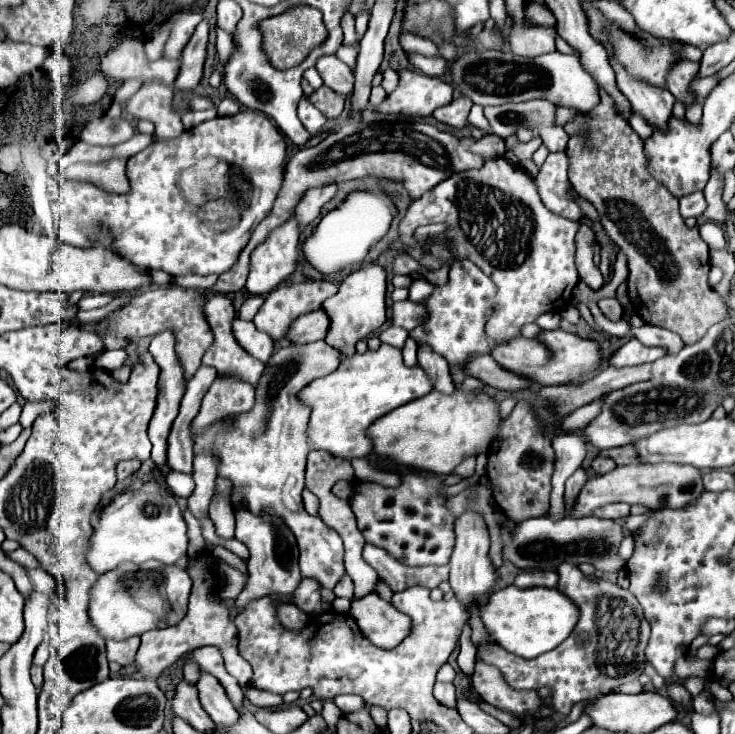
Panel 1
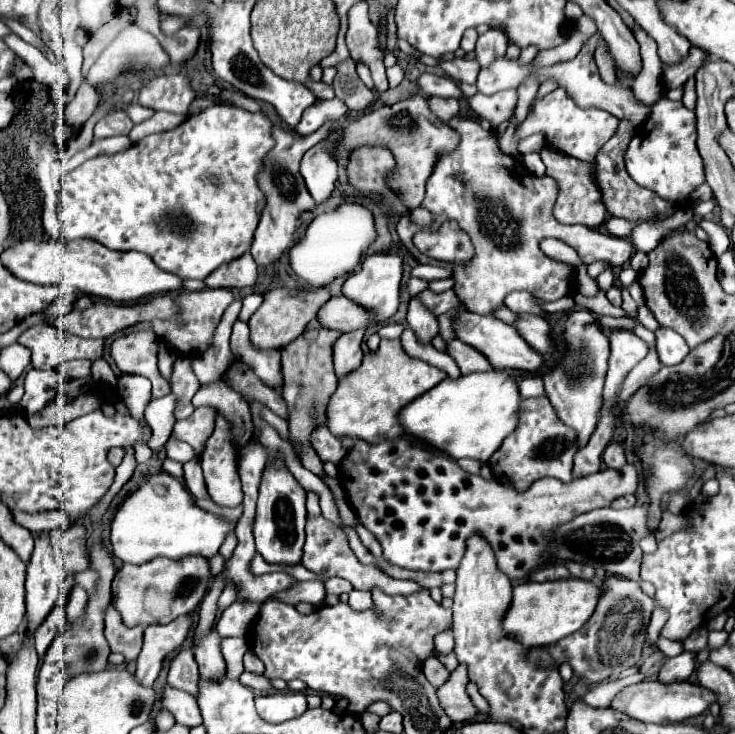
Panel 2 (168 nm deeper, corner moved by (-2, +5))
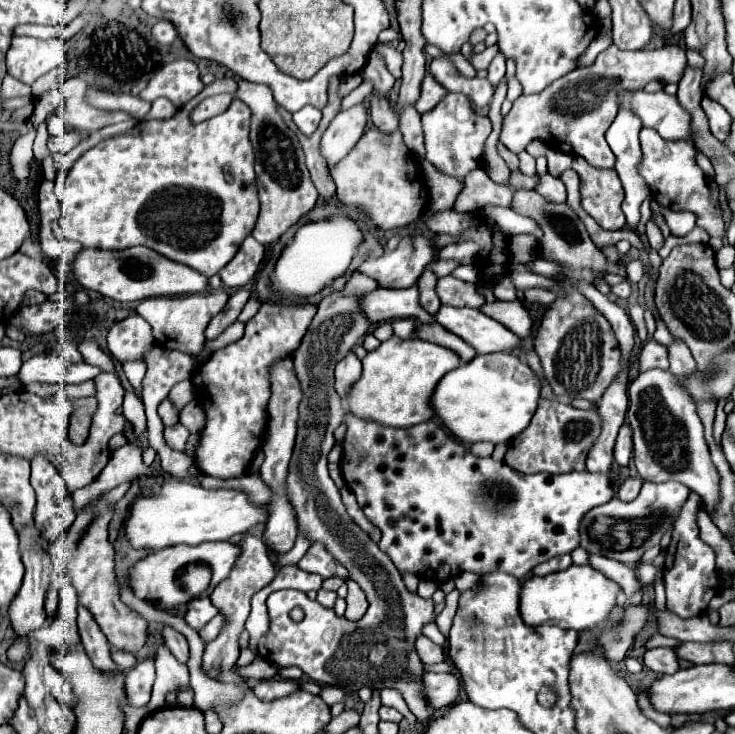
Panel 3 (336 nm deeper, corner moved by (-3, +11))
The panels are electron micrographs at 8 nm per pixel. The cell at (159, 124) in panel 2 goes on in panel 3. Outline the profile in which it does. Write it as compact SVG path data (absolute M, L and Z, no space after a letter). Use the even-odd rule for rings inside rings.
M155 99L151 111L145 117L145 121L151 121L151 119L167 119L167 117L173 117L175 113L177 113L177 107L171 101L167 101L167 99Z

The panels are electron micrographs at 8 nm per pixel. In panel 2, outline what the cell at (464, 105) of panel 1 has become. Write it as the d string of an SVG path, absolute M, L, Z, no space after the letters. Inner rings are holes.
M428 97L428 107L436 115L438 121L448 123L448 119L458 113L460 101L458 99L444 99L444 97Z

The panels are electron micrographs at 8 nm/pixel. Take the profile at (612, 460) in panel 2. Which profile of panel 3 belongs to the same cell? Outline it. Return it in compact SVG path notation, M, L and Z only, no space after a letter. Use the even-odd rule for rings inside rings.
M627 423L619 429L619 435L617 435L617 441L615 441L615 449L613 451L615 451L615 461L621 467L627 467L627 463L631 459L631 451L633 451L633 445L631 445L631 429L629 429Z

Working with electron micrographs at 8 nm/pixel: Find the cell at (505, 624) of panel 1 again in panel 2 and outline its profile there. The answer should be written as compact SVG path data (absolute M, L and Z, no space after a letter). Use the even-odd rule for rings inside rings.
M576 577L556 579L546 583L524 581L514 587L514 599L504 615L502 627L510 637L520 641L524 647L550 645L578 631L594 613L600 595L602 587L598 587L596 581L586 581Z

